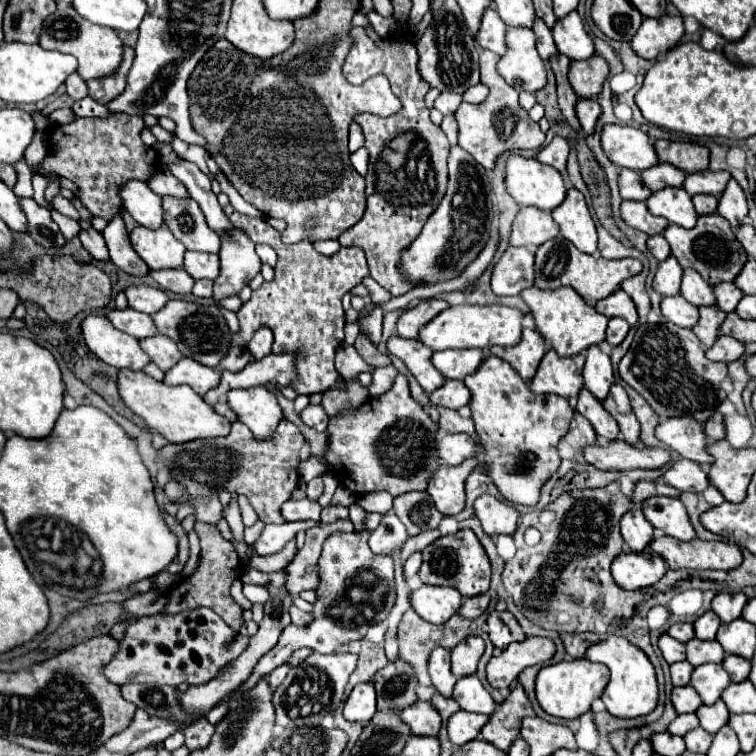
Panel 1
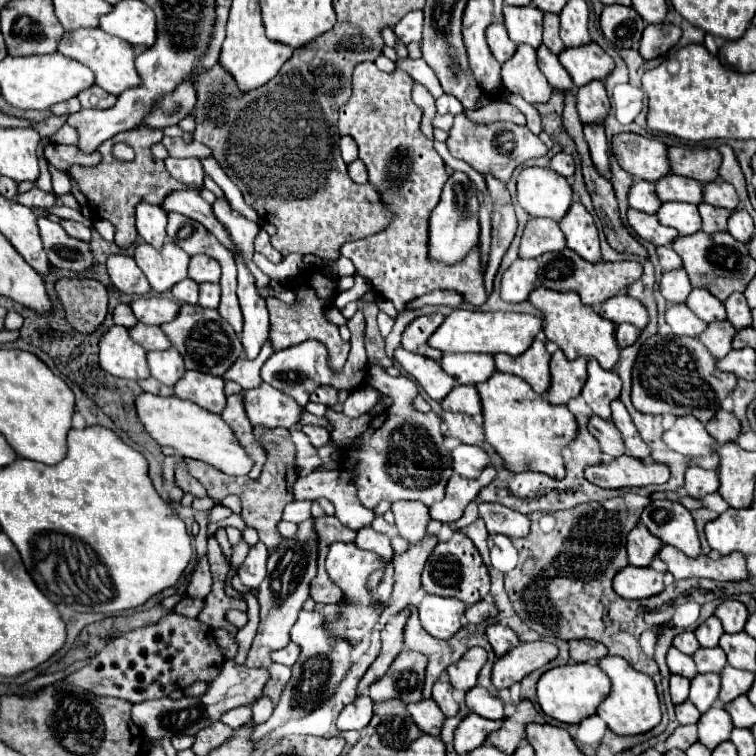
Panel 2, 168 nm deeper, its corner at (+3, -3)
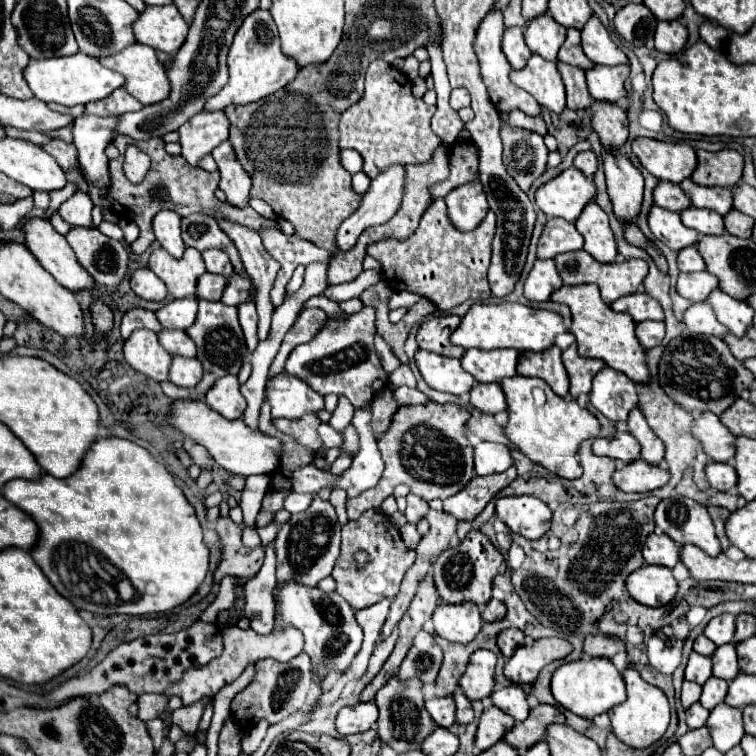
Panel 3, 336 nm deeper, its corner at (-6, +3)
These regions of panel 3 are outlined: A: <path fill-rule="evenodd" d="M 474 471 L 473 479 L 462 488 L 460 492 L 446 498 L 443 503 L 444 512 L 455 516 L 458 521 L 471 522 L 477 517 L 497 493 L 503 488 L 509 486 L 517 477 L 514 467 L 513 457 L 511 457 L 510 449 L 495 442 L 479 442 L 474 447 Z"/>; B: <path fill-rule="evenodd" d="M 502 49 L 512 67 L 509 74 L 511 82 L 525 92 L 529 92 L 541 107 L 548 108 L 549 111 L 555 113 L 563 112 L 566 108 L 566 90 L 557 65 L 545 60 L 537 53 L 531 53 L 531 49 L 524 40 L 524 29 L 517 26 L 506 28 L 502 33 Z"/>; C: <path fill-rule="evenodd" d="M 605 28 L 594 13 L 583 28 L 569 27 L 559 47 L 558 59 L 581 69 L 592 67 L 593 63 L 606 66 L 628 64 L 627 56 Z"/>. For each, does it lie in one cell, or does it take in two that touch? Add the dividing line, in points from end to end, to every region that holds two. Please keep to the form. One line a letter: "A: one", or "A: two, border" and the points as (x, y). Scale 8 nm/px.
A: two, border (513, 466), (510, 465), (499, 472), (476, 475)
B: two, border (532, 53), (522, 67), (512, 69)
C: two, border (580, 29), (581, 49), (592, 63)

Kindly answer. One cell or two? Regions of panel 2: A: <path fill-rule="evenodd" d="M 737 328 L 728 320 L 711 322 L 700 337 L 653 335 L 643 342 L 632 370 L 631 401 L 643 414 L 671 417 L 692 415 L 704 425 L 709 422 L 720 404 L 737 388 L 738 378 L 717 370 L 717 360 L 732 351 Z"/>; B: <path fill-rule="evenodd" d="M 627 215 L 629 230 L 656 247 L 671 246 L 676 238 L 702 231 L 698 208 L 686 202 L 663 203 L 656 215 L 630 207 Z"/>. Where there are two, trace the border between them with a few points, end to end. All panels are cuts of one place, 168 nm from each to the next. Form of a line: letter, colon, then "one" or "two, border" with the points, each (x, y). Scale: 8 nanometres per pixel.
A: two, border (699, 337), (699, 341), (717, 359)
B: two, border (656, 215), (664, 225), (674, 228), (679, 236)

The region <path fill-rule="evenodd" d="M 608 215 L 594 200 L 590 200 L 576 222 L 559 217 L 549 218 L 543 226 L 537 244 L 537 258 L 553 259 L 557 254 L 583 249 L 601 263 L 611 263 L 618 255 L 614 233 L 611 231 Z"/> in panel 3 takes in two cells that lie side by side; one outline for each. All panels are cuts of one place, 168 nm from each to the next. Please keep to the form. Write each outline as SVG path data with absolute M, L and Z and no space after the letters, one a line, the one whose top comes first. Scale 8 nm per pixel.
M590 200L576 222L577 231L584 238L583 250L601 263L611 263L618 255L614 233L608 215L594 200Z
M559 217L549 218L543 226L537 244L537 258L553 259L557 254L582 249L584 238L574 222Z

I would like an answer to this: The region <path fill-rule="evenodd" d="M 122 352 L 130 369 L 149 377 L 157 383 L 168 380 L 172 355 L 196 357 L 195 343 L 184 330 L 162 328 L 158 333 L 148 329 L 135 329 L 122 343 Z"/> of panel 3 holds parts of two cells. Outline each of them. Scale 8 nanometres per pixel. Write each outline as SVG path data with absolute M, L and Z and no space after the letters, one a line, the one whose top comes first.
M162 328L157 337L159 344L164 346L170 355L196 357L195 343L184 330Z
M135 329L122 343L122 352L130 369L157 383L168 380L172 355L159 344L157 333Z

